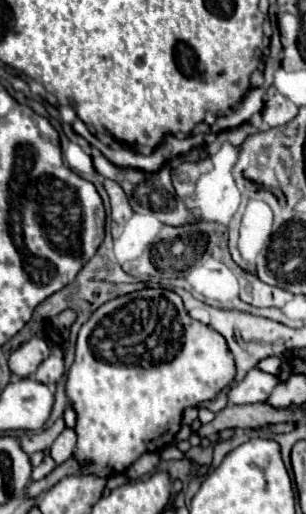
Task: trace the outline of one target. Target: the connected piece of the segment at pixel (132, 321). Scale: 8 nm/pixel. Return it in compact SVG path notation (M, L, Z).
M142 289L142 291L134 291L130 295L122 295L118 299L112 299L108 303L104 303L102 307L98 307L92 317L82 325L80 333L78 333L78 341L76 341L76 359L68 371L68 381L66 381L66 393L72 401L72 407L78 413L78 423L76 423L76 433L78 433L78 443L76 443L76 453L74 457L84 465L82 473L96 473L102 477L112 477L112 475L120 475L122 471L126 471L128 465L132 465L140 455L148 453L148 451L160 451L164 447L168 447L172 443L172 439L176 437L178 429L180 429L180 419L182 419L182 411L186 407L198 407L204 401L212 401L216 399L216 395L226 389L236 377L236 367L234 367L234 357L230 355L230 349L226 345L226 339L214 331L212 327L190 319L190 315L186 313L182 299L168 289Z

